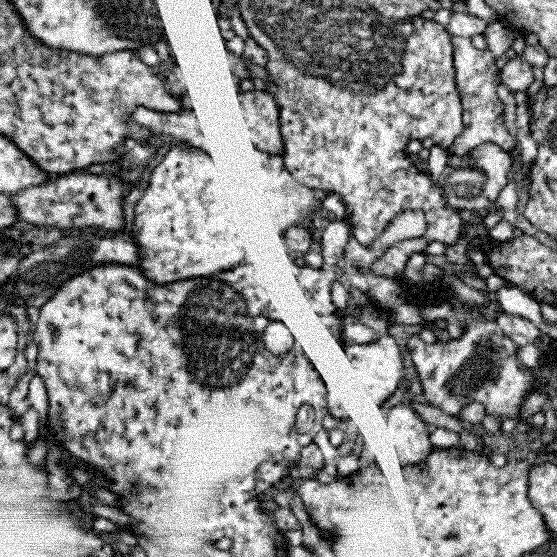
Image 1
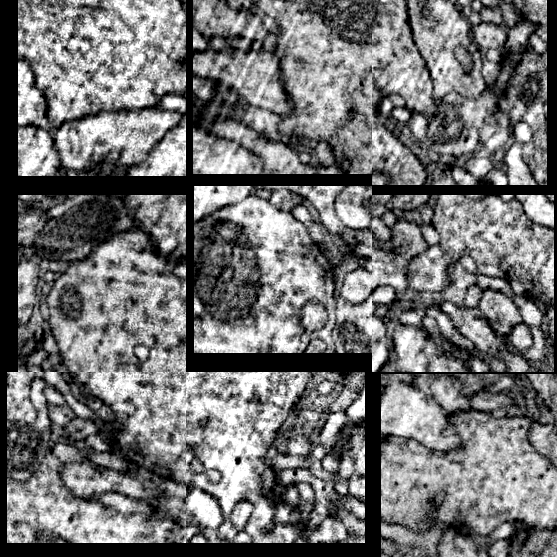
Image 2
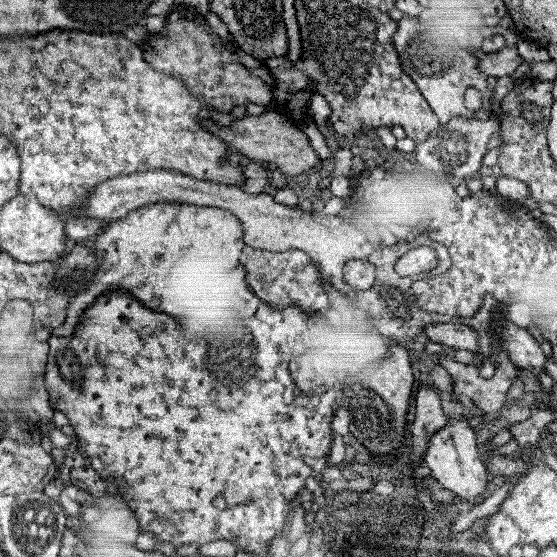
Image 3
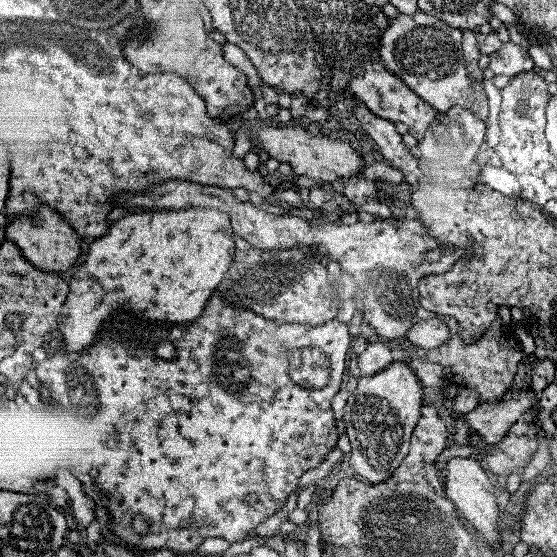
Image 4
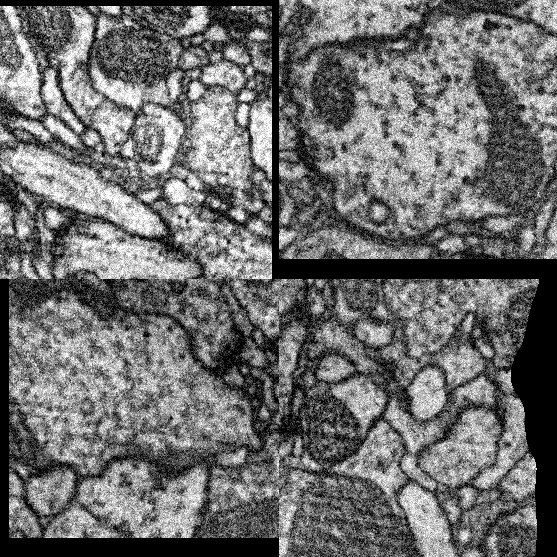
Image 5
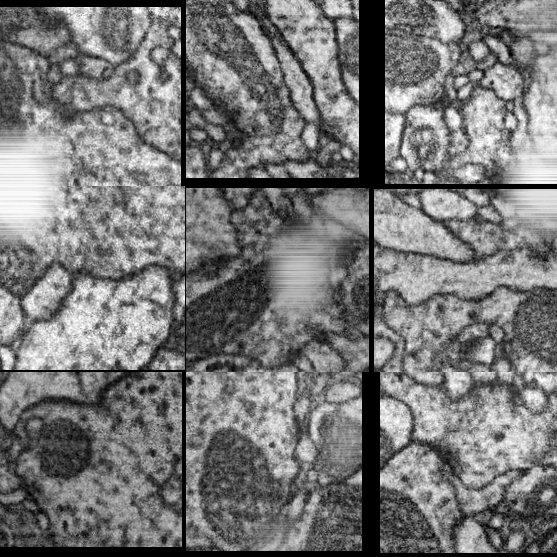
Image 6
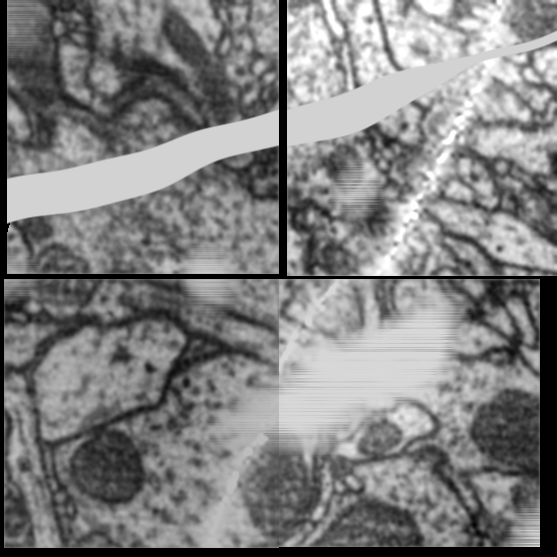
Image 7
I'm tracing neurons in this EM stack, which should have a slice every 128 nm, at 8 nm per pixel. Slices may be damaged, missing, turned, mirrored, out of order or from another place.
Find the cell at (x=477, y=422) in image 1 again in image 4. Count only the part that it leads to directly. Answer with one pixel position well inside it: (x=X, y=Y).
(x=431, y=375)

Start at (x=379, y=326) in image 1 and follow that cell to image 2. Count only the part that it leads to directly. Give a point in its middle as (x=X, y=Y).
(x=361, y=331)

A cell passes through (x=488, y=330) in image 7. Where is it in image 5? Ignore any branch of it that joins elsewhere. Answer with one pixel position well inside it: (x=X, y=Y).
(x=427, y=397)

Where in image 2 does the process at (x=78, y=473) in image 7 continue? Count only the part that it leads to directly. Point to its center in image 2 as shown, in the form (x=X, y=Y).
(x=218, y=303)

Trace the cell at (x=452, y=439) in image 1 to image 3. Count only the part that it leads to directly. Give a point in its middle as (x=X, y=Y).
(x=489, y=395)

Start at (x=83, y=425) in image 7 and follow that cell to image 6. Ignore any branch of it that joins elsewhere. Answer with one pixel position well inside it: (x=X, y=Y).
(x=105, y=333)

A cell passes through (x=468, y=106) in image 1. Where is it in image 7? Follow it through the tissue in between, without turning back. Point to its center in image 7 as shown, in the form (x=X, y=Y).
(x=406, y=26)

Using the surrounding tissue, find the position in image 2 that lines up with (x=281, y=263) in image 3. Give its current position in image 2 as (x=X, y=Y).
(x=284, y=203)

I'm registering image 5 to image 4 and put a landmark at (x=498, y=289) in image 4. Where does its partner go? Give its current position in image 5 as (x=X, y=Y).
(x=461, y=295)

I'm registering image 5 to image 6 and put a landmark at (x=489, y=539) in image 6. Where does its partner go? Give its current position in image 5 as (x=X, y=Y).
(x=450, y=533)

